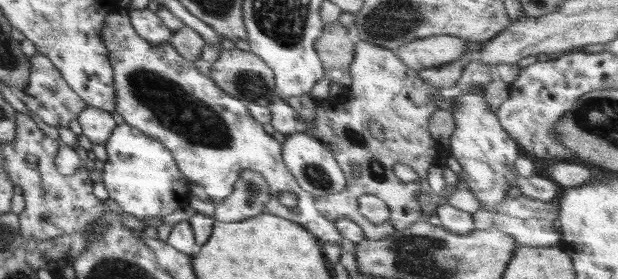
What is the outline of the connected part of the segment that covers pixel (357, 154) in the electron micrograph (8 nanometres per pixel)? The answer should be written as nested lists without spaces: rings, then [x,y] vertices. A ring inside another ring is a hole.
[[[356,42],[355,55],[350,64],[349,72],[351,84],[341,95],[315,100],[316,115],[312,119],[312,129],[309,135],[320,140],[330,149],[340,169],[344,172],[347,181],[346,188],[342,192],[315,198],[315,206],[328,221],[333,222],[339,217],[347,217],[363,229],[366,239],[377,240],[406,229],[409,225],[422,218],[422,210],[418,200],[415,199],[418,193],[422,192],[420,181],[427,179],[427,171],[432,165],[436,166],[442,163],[441,156],[445,150],[445,148],[432,139],[431,133],[428,130],[429,119],[437,111],[434,95],[438,93],[440,87],[424,83],[419,78],[417,71],[400,61],[392,50],[380,48],[378,45],[368,42]],[[370,119],[374,119],[374,121],[378,121],[382,125],[384,141],[380,141],[380,139],[370,134],[368,127]],[[396,163],[410,165],[418,174],[418,181],[404,183],[397,178],[393,172],[393,167]],[[354,164],[360,167],[360,177],[354,177],[352,174],[352,166]],[[362,195],[373,195],[382,199],[390,211],[388,220],[375,225],[359,212],[358,197]]]

